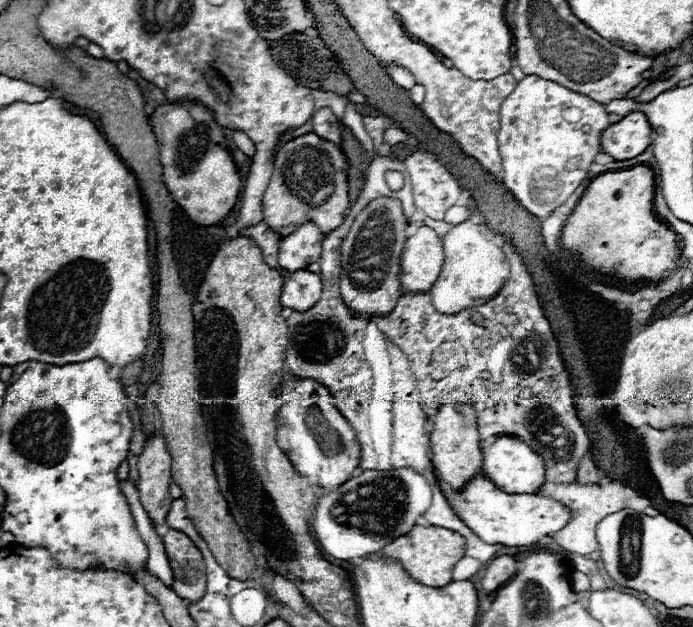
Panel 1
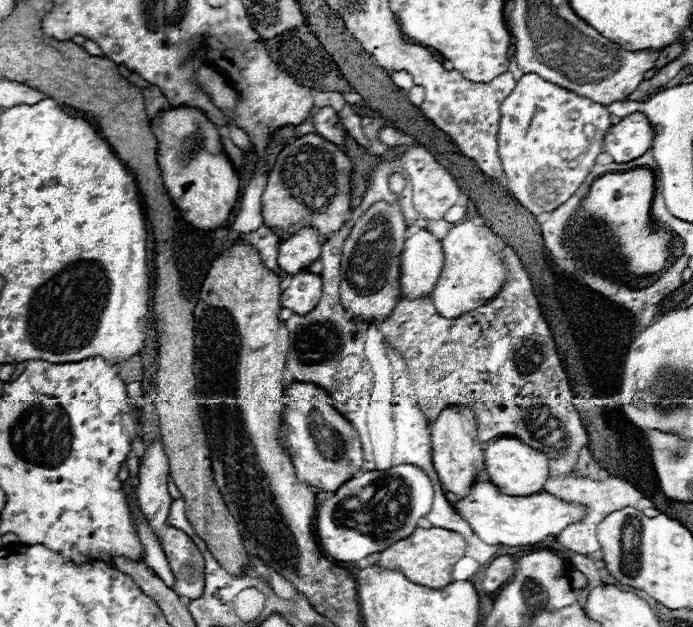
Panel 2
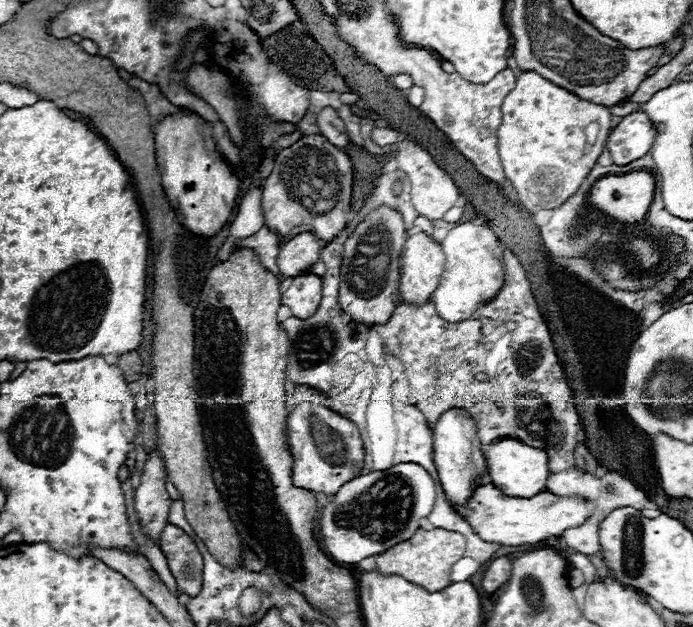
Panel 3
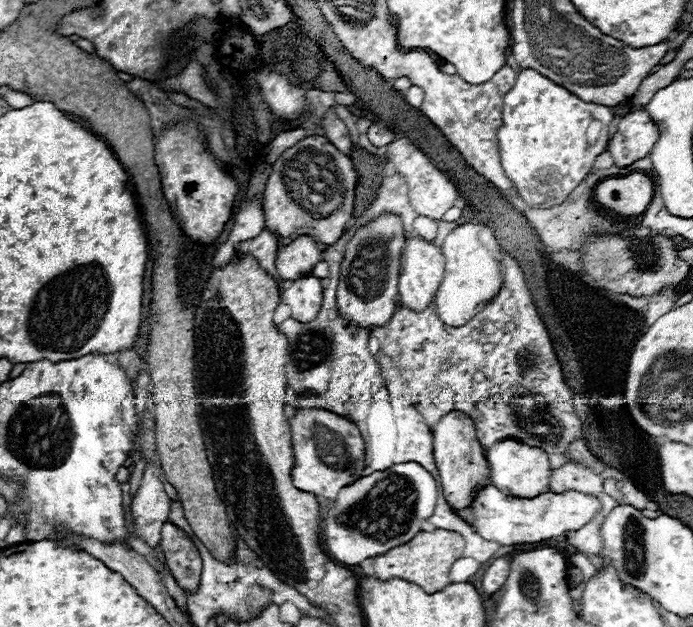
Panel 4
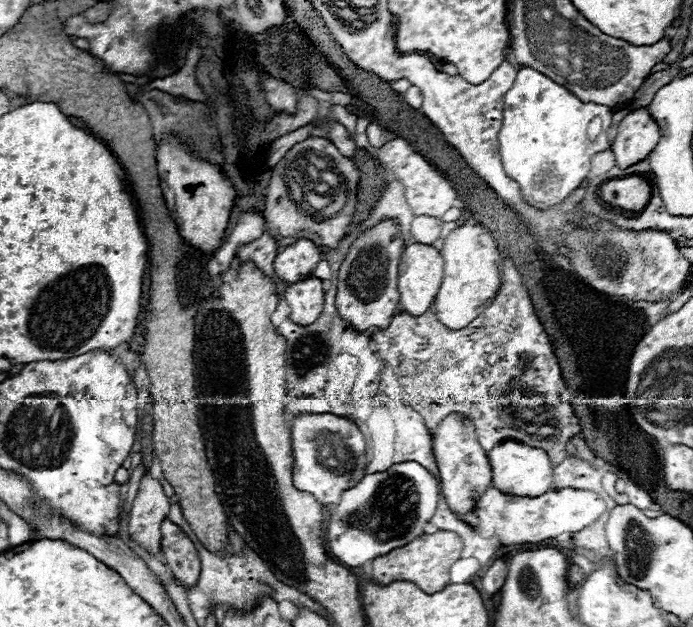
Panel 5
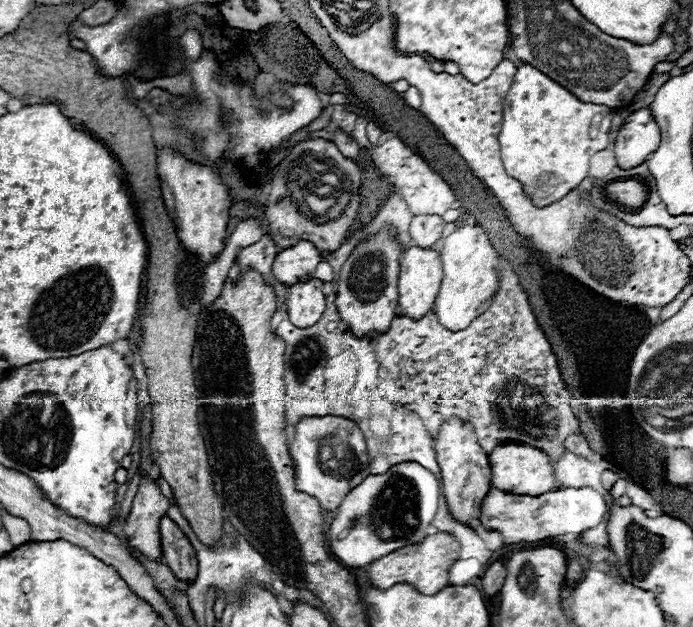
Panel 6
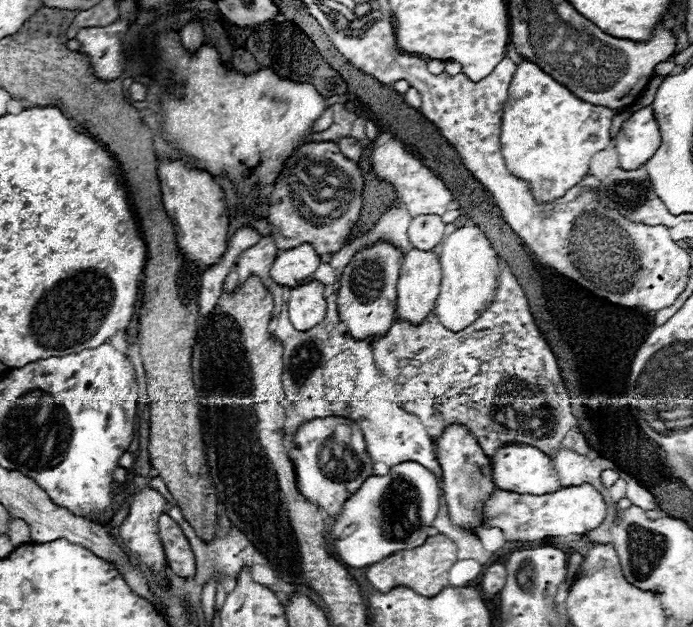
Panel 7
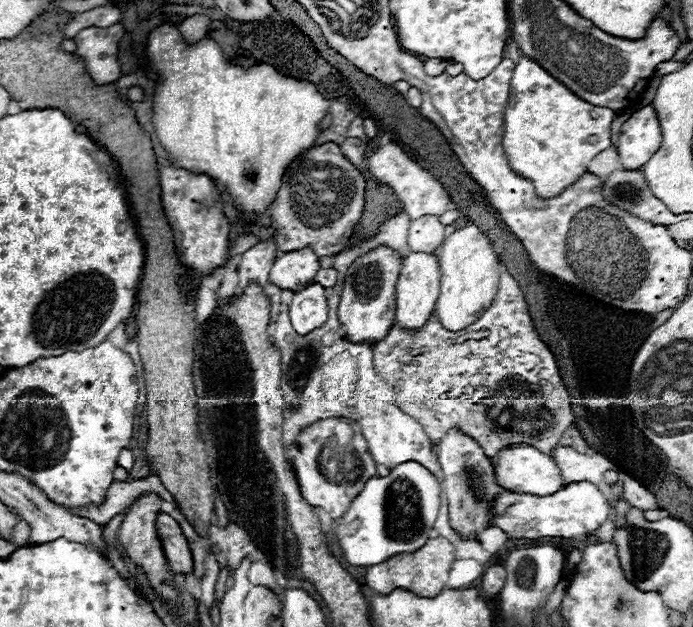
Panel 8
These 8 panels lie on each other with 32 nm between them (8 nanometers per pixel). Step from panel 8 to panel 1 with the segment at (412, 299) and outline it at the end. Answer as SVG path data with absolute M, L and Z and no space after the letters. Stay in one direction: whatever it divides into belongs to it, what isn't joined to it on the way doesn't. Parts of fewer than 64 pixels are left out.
M428 226L418 228L400 256L400 286L404 294L430 292L444 264L442 240Z

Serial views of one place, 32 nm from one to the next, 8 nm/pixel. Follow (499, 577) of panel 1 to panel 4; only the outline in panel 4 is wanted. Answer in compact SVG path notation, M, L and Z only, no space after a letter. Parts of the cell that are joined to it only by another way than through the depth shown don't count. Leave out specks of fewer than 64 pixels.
M498 558L498 560L494 560L494 562L488 566L488 570L484 572L484 578L482 578L482 588L484 588L484 592L486 592L486 594L498 592L498 590L504 586L504 582L506 582L508 572L510 572L510 562L508 562L508 558Z

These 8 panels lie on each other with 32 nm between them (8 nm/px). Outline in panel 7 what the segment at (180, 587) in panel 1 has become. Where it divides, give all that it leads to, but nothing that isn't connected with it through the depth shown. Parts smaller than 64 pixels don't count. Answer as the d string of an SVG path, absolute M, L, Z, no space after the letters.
M162 514L158 518L158 534L162 540L166 564L170 566L170 570L184 578L194 576L196 562L194 562L192 548L190 548L186 536L182 534L180 526L168 514Z

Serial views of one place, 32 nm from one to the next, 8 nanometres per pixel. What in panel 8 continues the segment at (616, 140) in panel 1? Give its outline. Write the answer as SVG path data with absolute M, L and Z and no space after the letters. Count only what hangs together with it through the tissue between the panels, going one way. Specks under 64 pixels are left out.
M652 104L636 110L624 124L618 138L618 156L624 168L644 166L662 146L662 128Z

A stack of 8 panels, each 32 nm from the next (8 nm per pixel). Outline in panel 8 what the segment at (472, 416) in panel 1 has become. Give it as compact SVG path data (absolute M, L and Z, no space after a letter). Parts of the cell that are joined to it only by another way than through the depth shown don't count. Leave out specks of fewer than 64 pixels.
M450 430L442 438L442 442L436 446L436 454L444 472L442 492L446 494L448 500L450 526L462 538L478 538L478 534L490 526L492 518L492 514L488 512L490 502L496 500L498 494L504 490L494 476L494 466L490 458L486 458L482 448L476 444L476 440L458 430Z

